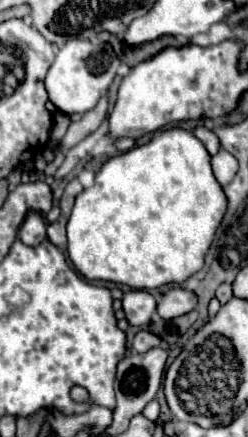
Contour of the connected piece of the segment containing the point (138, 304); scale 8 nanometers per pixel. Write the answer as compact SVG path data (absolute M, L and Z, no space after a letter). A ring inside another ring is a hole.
M131 290L123 296L125 318L133 326L143 326L150 322L156 312L156 307L155 298L145 290Z

